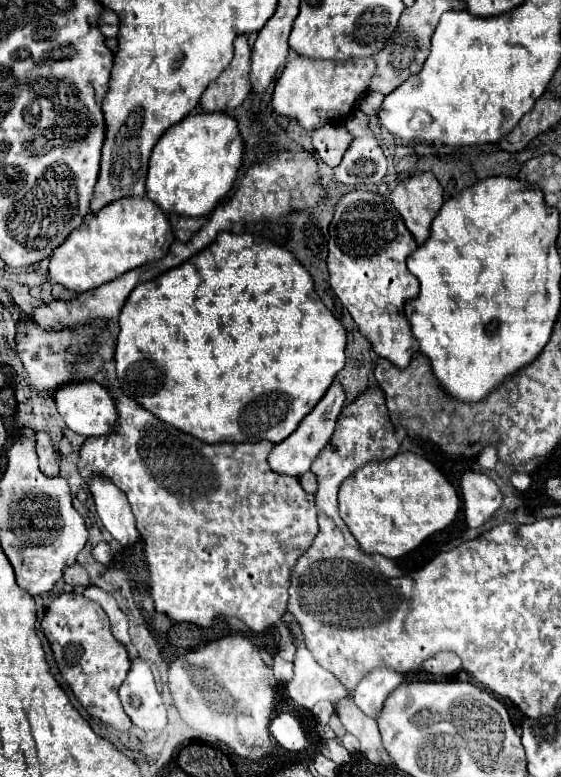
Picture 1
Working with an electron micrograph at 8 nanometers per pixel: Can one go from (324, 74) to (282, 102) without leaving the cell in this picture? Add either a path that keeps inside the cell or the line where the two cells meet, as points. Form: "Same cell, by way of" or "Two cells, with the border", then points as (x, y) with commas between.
Same cell, by way of (315, 100), (289, 111)

